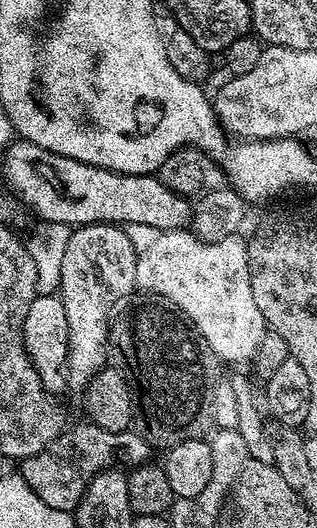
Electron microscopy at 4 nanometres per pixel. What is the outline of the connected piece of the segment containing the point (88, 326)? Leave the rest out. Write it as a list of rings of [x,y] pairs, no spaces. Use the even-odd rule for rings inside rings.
[[[81,225],[71,229],[71,238],[65,247],[65,259],[61,259],[61,279],[57,296],[65,303],[65,319],[69,322],[69,343],[67,344],[69,347],[69,379],[67,384],[72,390],[86,390],[88,383],[101,370],[108,368],[107,336],[111,330],[111,319],[120,302],[130,296],[129,293],[132,290],[136,290],[138,258],[139,254],[136,253],[133,243],[129,243],[126,228],[118,225]]]

